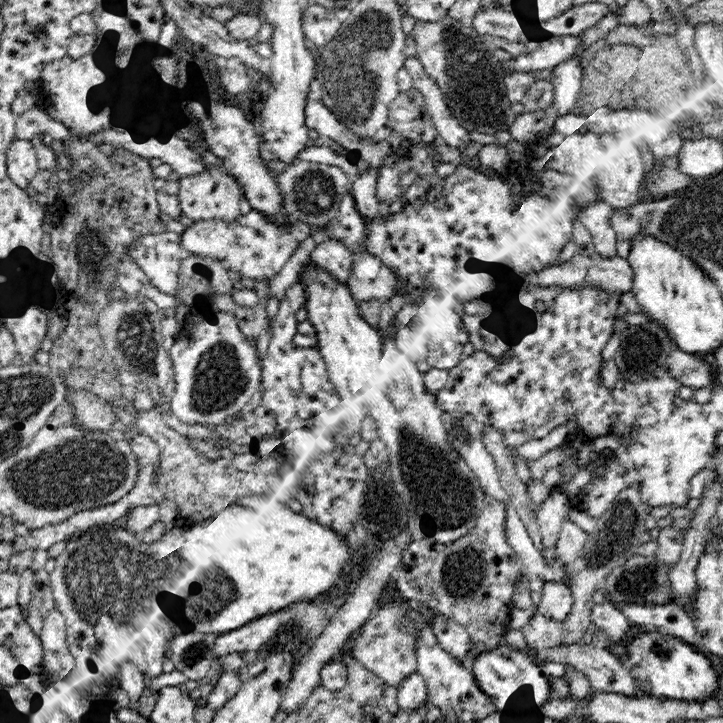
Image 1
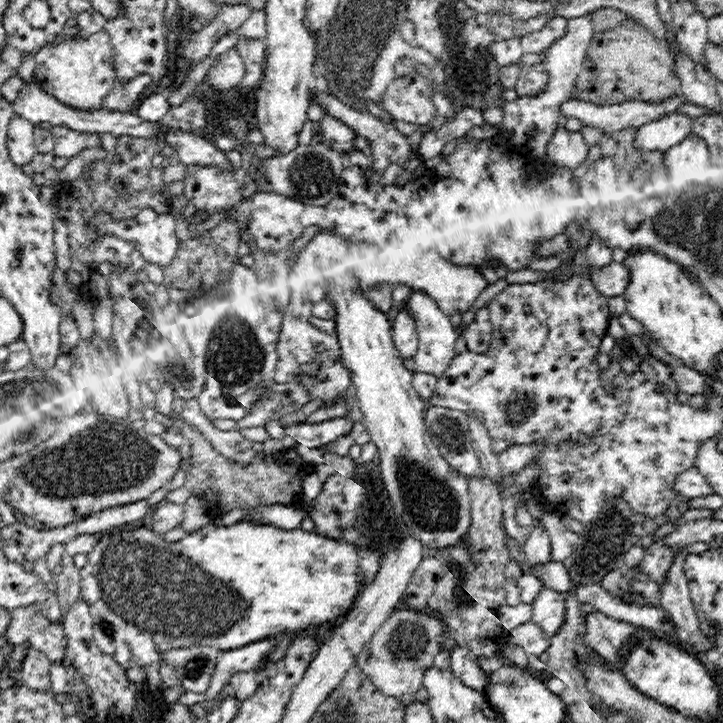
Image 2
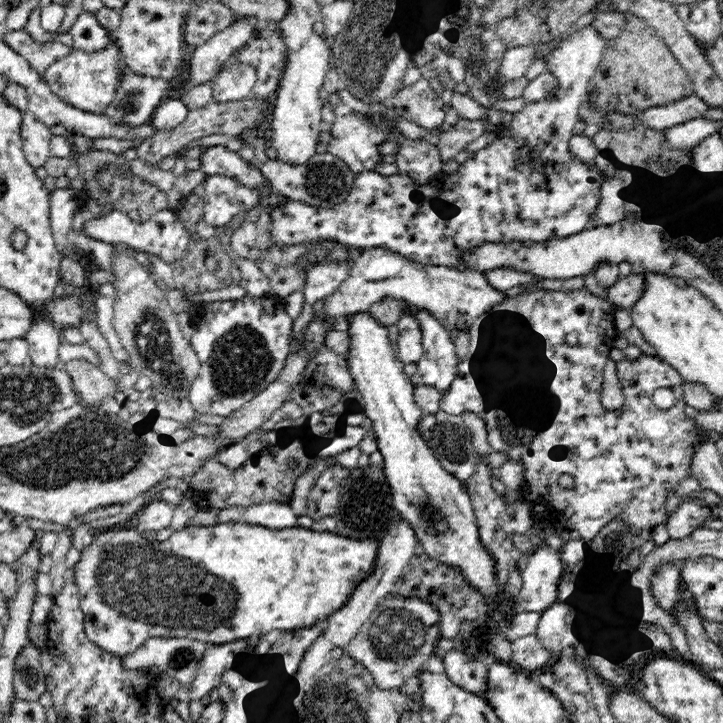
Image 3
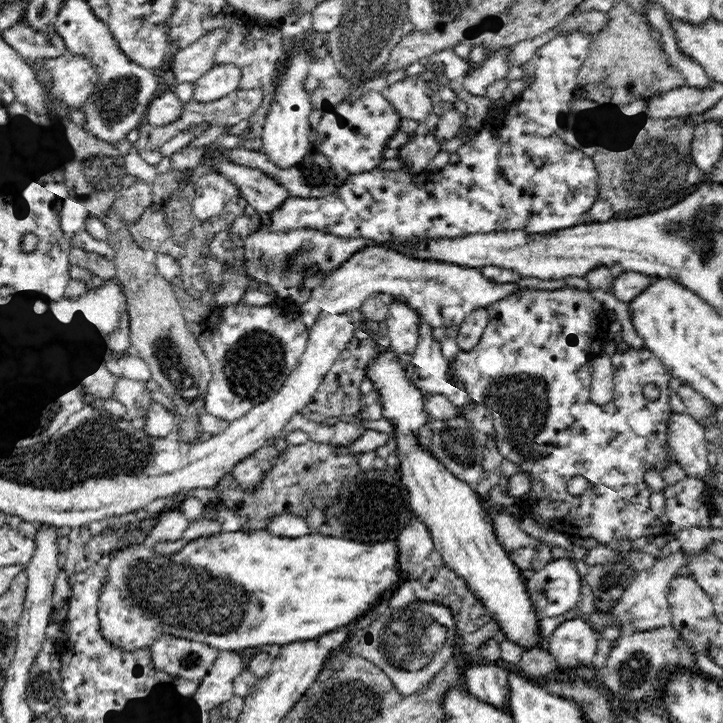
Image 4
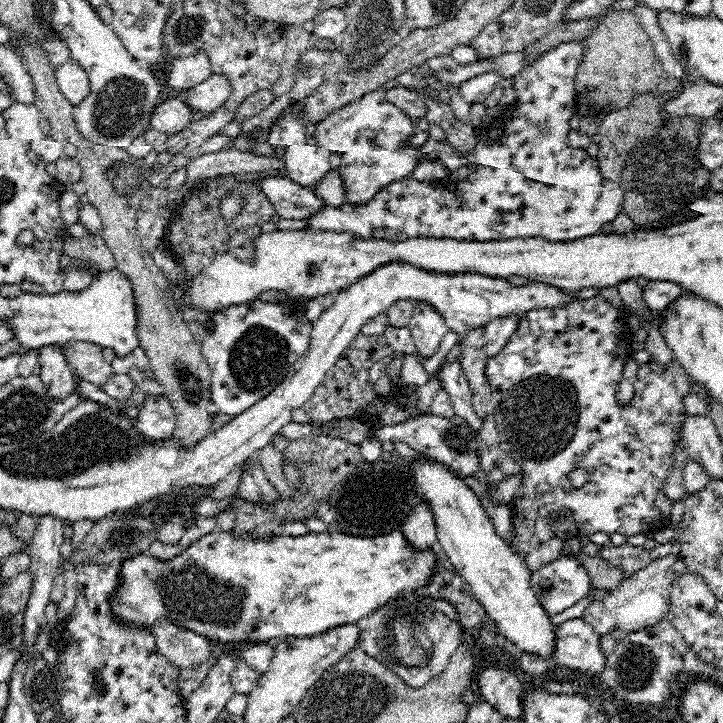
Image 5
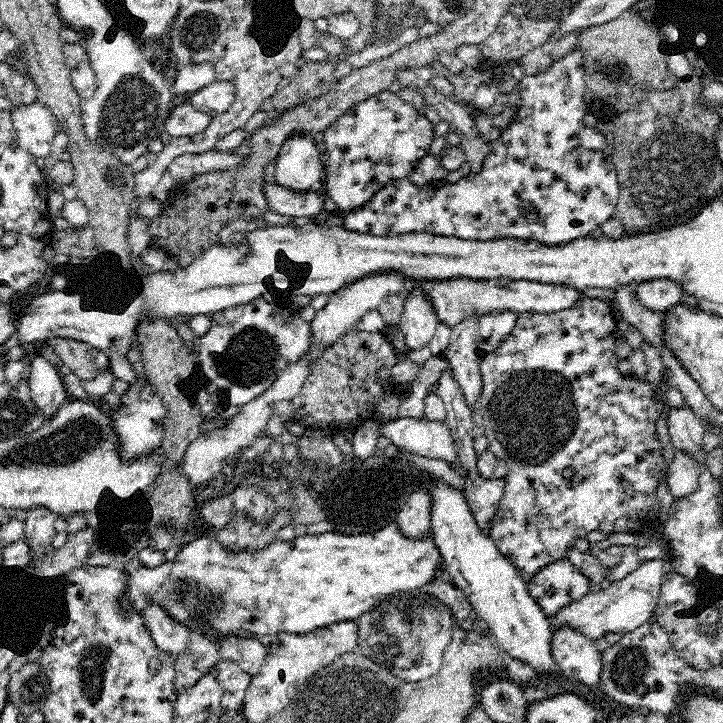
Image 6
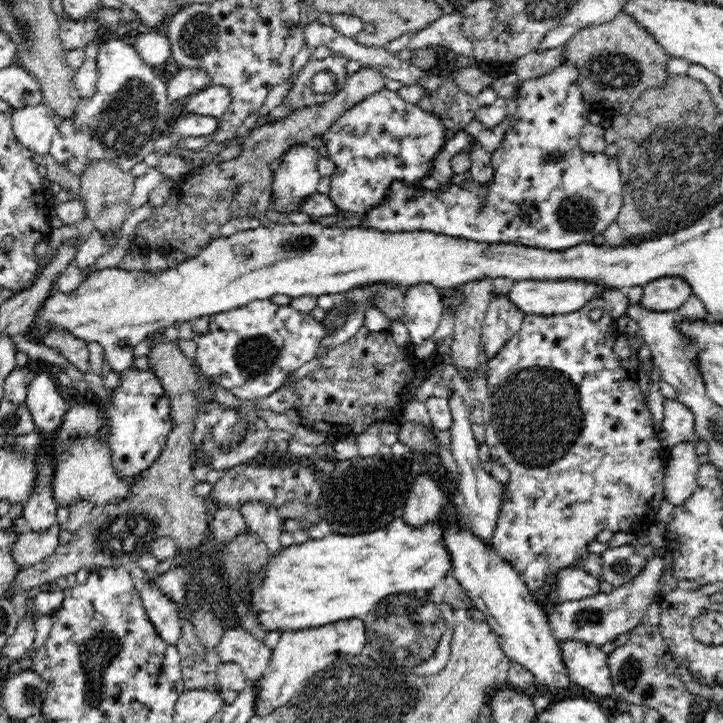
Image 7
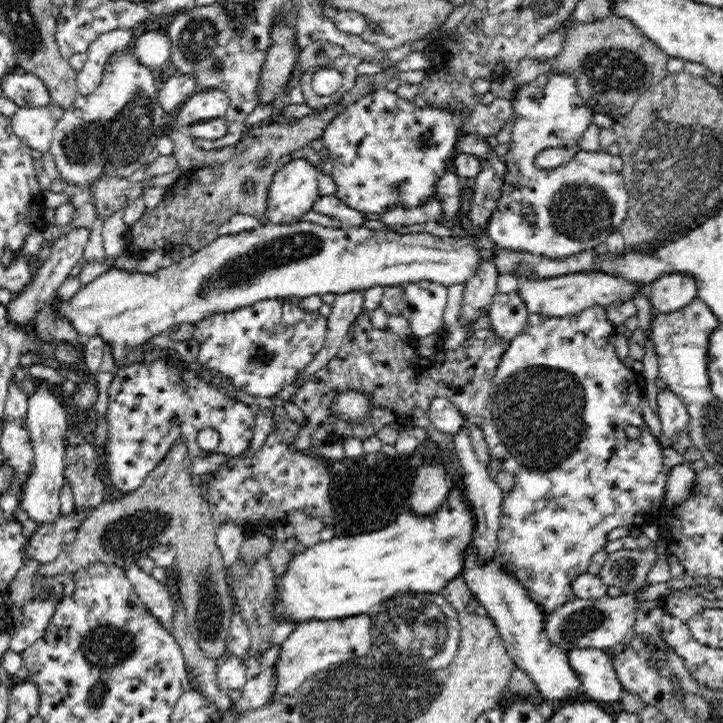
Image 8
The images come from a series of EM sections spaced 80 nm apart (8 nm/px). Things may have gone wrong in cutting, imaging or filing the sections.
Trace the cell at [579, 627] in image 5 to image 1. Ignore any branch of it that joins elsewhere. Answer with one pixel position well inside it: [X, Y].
[557, 600]

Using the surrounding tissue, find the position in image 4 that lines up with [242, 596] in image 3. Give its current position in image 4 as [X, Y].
[253, 602]

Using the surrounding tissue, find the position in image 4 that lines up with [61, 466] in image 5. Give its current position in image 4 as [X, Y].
[61, 471]

